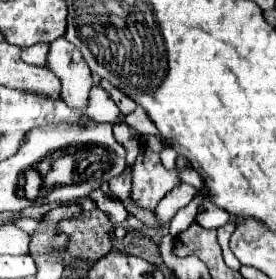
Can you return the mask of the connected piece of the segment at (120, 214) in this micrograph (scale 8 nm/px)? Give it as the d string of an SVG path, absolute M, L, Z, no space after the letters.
M97 188L97 190L93 190L89 198L97 202L97 208L99 208L99 210L103 210L103 212L111 218L111 222L113 222L113 224L123 224L123 222L127 220L127 214L129 214L129 212L125 210L125 206L123 206L119 200L113 200L111 196L103 194L99 188Z

